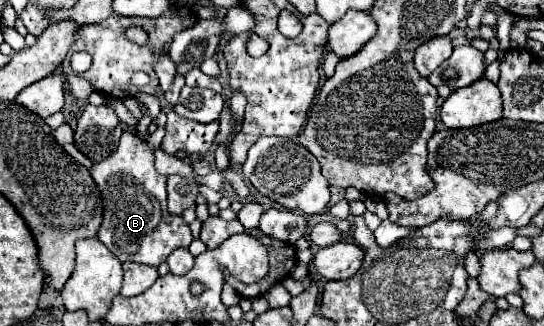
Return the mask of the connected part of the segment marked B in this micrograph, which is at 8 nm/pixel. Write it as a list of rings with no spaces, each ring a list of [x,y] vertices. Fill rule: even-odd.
[[[125,130],[119,148],[105,162],[89,168],[103,200],[103,222],[97,238],[121,260],[159,266],[175,248],[187,248],[193,240],[189,224],[167,210],[165,176],[155,170],[155,156],[145,140]]]

